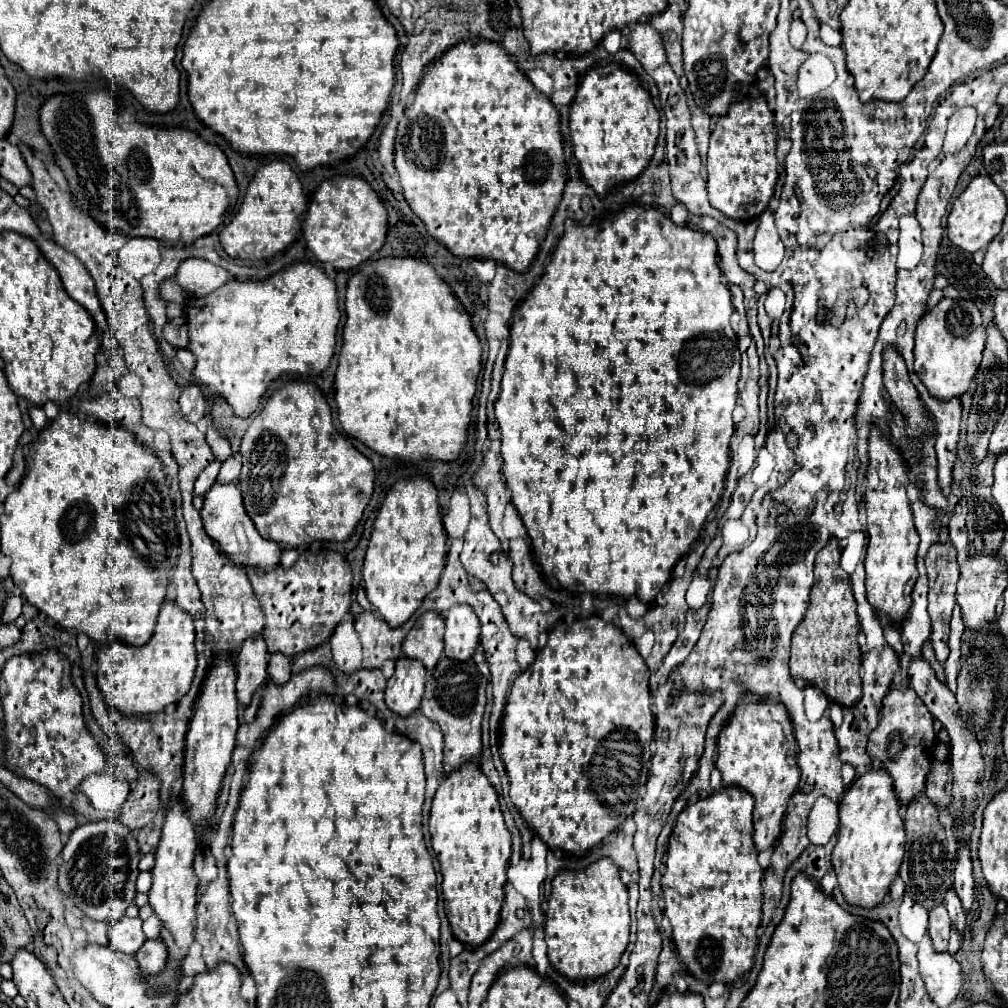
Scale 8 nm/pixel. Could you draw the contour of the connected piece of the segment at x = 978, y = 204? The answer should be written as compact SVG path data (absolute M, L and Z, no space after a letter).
M976 175L952 205L952 211L948 215L948 237L954 245L968 253L986 249L988 243L998 235L1004 217L1006 217L1004 193L994 185L994 181L988 175Z

